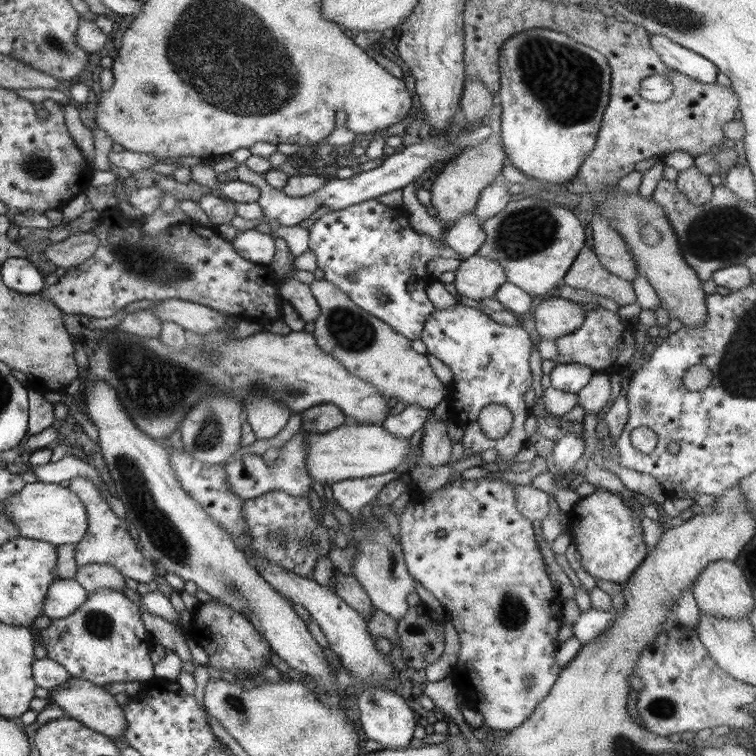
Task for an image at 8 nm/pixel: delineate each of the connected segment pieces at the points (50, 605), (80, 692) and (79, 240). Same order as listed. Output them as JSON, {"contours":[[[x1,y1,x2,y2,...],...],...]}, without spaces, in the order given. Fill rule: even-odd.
{"contours":[[[58,579,50,585,43,604,44,615,62,619,74,614,88,598,88,592,76,579]],[[72,677,70,682,49,691,48,697,62,708,66,716,85,724,96,732,103,733,107,737,120,736,126,728,124,711,114,695,108,693,104,687,97,686,88,680]],[[91,231,72,233,63,241,52,243,45,257,57,267,68,269,88,260,97,249,99,238]]]}

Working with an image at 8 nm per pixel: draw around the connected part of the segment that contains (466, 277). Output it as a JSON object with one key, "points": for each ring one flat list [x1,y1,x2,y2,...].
{"points":[[476,254,459,264,453,283,459,294,479,301,494,298,497,288,500,288,504,281,504,268,495,260]]}

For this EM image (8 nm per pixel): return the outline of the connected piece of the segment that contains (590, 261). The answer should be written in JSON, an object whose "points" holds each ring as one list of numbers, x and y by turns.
{"points":[[582,248,562,283,599,294,603,298,612,298,622,306,637,302,633,284,606,270,593,249]]}

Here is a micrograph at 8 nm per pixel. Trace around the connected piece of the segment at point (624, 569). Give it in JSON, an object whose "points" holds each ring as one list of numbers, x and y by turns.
{"points":[[596,490,580,498,568,512,572,544,579,550,583,568,596,580,624,584,646,558,640,517,617,493]]}

